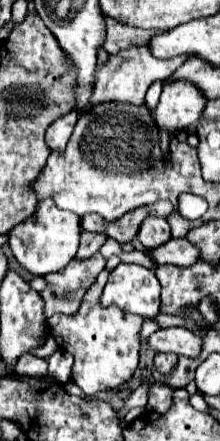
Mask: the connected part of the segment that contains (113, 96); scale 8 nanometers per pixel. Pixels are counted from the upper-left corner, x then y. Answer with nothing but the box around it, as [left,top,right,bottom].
[87,45,187,109]

